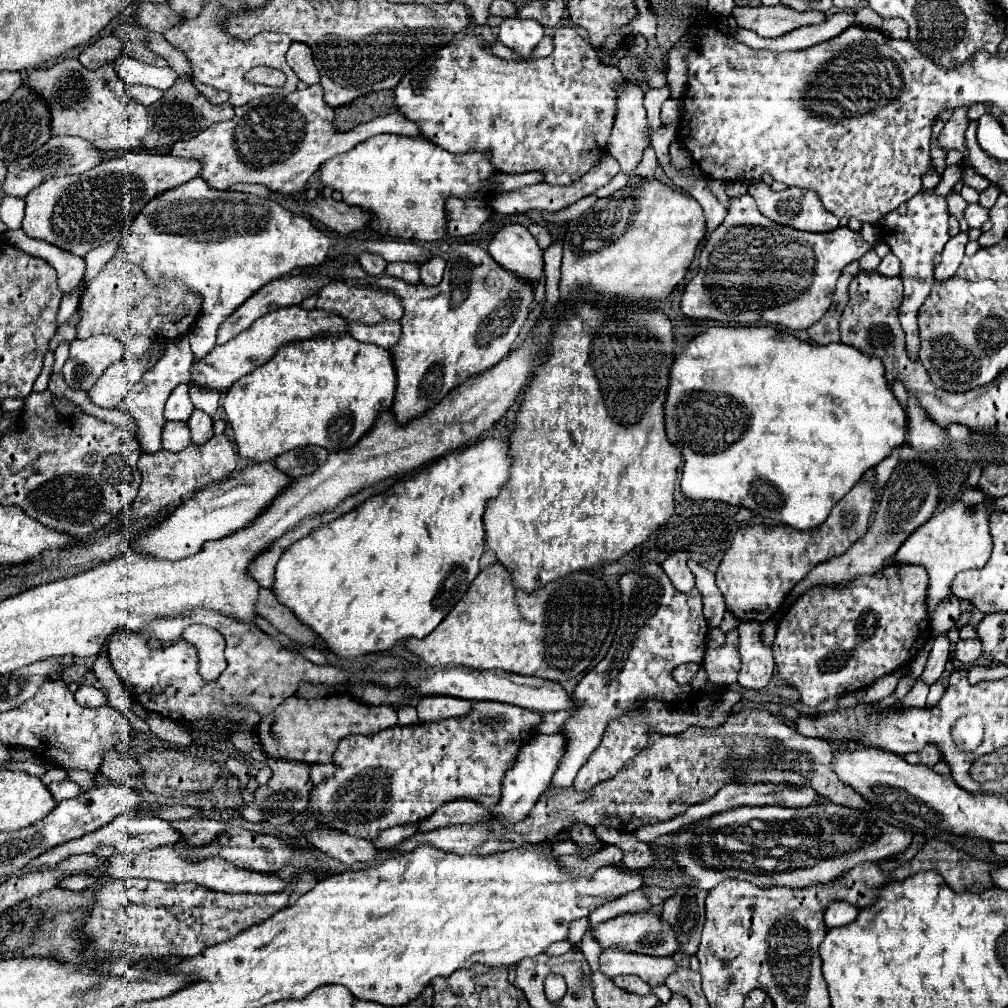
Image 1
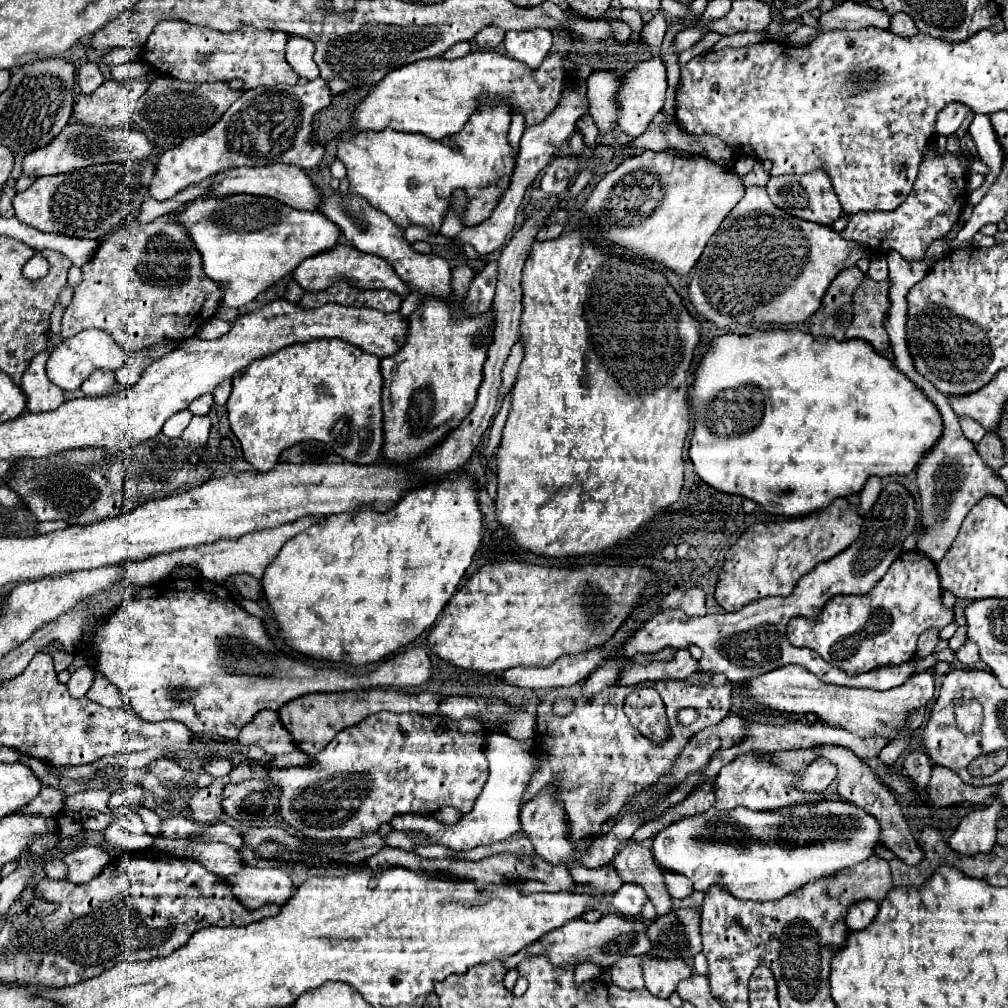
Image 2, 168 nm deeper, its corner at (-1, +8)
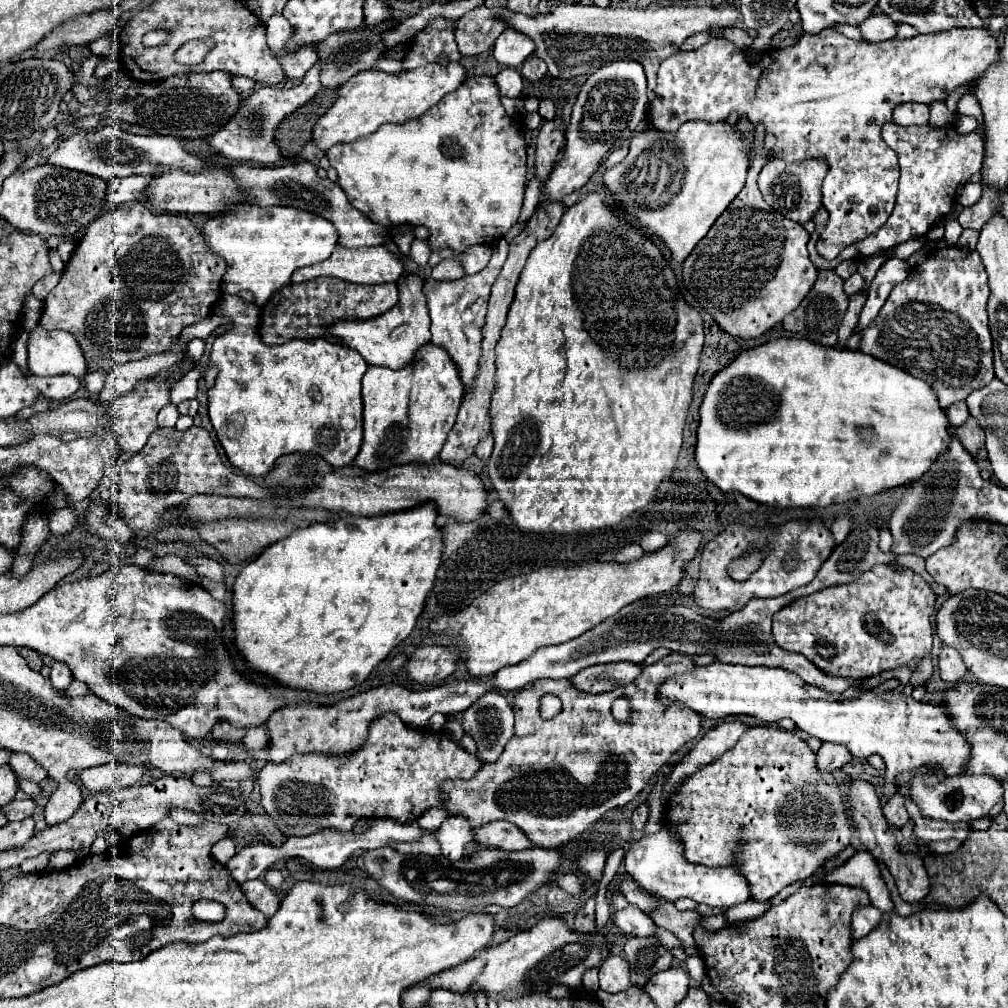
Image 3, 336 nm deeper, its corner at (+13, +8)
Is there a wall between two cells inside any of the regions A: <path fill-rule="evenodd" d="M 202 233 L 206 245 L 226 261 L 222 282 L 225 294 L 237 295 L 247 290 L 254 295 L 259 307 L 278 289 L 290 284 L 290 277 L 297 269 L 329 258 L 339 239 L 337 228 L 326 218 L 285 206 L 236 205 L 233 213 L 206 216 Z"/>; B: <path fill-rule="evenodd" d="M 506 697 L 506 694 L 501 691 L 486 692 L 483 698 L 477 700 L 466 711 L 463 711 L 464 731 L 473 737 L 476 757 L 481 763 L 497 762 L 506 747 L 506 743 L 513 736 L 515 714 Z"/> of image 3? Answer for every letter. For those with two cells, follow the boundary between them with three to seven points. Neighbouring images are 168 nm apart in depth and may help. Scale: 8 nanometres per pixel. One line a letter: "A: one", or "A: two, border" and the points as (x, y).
A: one
B: one

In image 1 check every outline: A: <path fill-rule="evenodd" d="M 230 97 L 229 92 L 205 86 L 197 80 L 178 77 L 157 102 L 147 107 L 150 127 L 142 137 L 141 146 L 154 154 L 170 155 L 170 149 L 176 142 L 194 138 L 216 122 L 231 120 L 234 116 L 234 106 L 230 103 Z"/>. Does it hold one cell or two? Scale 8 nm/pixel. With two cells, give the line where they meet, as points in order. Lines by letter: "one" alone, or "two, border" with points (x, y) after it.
A: two, border (193, 80), (191, 83), (213, 103), (229, 101)

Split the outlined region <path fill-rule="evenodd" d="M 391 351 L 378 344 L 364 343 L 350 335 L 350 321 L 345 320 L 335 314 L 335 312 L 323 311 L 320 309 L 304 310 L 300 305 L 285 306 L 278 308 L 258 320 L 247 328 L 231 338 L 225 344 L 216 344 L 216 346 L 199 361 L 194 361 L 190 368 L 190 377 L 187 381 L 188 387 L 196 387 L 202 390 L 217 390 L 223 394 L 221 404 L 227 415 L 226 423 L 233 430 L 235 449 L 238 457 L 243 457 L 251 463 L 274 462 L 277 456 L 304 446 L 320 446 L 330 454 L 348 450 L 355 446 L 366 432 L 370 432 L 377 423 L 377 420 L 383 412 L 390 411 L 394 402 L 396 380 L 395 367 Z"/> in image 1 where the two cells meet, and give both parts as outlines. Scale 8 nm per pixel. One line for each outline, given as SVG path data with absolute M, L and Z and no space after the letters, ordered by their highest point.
M300 305L278 308L258 320L231 338L225 344L216 346L199 361L194 361L190 368L188 387L202 390L217 390L222 394L237 382L242 376L272 360L275 353L291 342L314 339L314 337L337 337L350 335L350 321L335 314L335 312L320 309L304 310Z
M351 335L337 336L337 337L314 337L314 339L291 342L283 346L279 351L275 353L272 360L269 360L263 366L255 369L254 372L246 374L233 383L230 388L223 394L221 404L227 415L226 423L233 430L235 449L238 453L238 457L243 457L249 460L251 463L260 462L274 462L277 456L287 452L288 450L294 450L304 446L320 446L330 454L342 452L348 450L352 446L355 446L357 442L366 432L370 432L377 423L377 420L383 412L390 411L394 402L396 380L395 367L393 367L393 359L391 358L391 351L378 344L361 342Z

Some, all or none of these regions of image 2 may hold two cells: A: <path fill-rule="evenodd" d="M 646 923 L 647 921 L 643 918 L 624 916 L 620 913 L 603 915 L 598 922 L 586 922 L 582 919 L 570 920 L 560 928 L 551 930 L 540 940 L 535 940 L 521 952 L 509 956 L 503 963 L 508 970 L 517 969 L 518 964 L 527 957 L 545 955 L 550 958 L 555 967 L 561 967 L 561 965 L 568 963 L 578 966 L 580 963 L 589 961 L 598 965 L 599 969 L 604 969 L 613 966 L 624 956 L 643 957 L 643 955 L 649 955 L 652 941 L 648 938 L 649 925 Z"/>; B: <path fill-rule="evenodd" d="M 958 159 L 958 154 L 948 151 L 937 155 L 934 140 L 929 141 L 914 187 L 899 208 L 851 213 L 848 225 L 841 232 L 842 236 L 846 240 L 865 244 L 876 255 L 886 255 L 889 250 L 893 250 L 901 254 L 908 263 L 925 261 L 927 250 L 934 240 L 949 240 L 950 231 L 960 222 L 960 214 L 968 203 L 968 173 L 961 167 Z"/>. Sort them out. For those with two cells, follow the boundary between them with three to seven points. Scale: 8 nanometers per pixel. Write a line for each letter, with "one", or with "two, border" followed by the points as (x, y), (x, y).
A: one
B: one

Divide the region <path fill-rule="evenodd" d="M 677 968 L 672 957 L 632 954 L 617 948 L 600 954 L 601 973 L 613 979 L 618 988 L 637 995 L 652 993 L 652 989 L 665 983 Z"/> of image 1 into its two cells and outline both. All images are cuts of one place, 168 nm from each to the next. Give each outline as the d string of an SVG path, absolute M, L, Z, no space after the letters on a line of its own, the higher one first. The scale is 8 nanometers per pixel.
M609 948L600 954L600 971L604 976L614 979L617 976L636 975L652 989L665 983L677 968L672 957L632 954L617 948Z
M636 975L617 976L613 979L613 983L618 988L622 988L623 991L631 992L632 994L644 995L652 993L652 988Z

